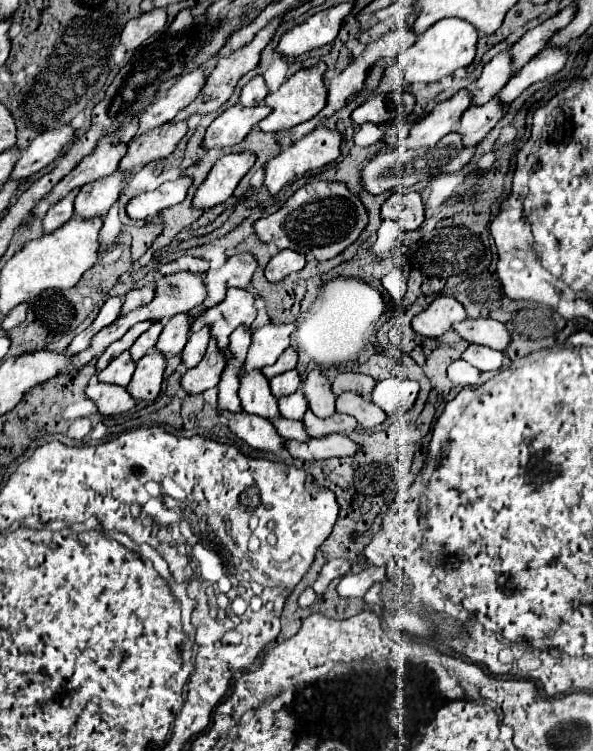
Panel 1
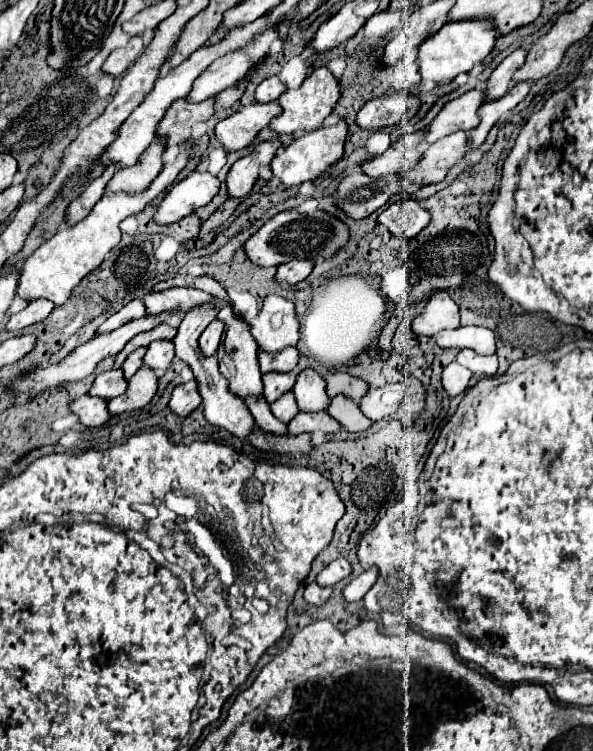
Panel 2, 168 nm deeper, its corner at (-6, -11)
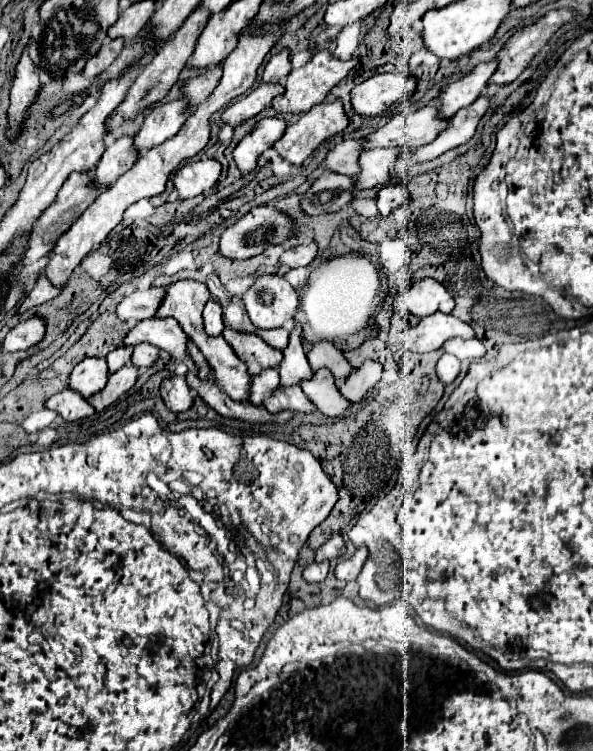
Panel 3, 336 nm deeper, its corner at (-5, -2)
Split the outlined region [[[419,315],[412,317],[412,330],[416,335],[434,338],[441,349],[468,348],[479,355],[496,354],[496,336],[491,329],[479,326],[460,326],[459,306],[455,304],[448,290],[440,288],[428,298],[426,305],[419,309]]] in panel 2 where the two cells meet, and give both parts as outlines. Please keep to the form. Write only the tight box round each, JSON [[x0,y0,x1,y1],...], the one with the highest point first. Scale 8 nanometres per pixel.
[[412,288,460,338],[434,326,496,355]]

